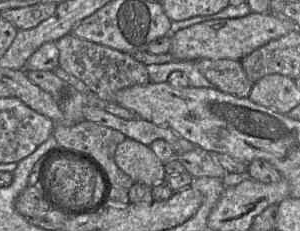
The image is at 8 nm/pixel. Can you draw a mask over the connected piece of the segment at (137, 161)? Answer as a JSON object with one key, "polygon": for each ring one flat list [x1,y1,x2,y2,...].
{"polygon":[[126,138,117,146,114,159,118,167,134,182,153,187,166,180,162,161,150,146,139,141]]}

